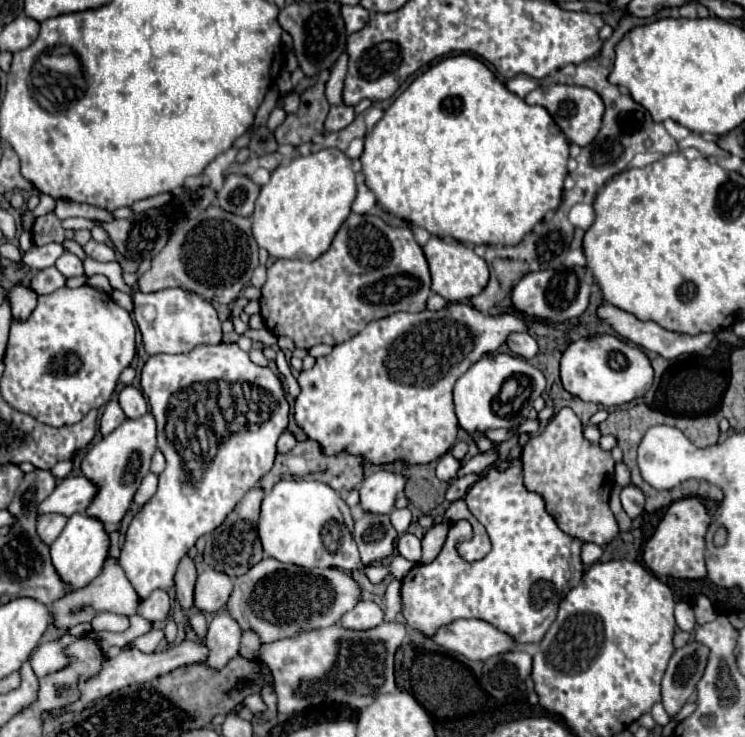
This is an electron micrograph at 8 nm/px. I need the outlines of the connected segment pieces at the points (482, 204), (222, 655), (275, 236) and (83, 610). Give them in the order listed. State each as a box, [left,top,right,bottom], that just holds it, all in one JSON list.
[[360,54,568,246],[206,610,242,670],[252,148,356,260],[50,560,140,628]]

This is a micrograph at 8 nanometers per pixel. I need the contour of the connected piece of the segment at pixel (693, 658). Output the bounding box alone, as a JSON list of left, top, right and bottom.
[662,640,710,716]

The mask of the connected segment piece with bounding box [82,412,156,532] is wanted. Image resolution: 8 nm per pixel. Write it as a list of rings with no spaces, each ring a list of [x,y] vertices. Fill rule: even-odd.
[[[146,412],[146,416],[140,416],[138,420],[126,418],[114,432],[104,436],[84,456],[82,472],[100,488],[86,514],[100,518],[108,532],[120,526],[120,520],[126,514],[136,488],[140,486],[142,478],[150,472],[150,460],[154,452],[156,452],[156,420],[150,412]]]

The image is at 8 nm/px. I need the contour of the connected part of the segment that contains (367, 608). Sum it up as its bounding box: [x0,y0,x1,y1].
[342,600,384,630]

